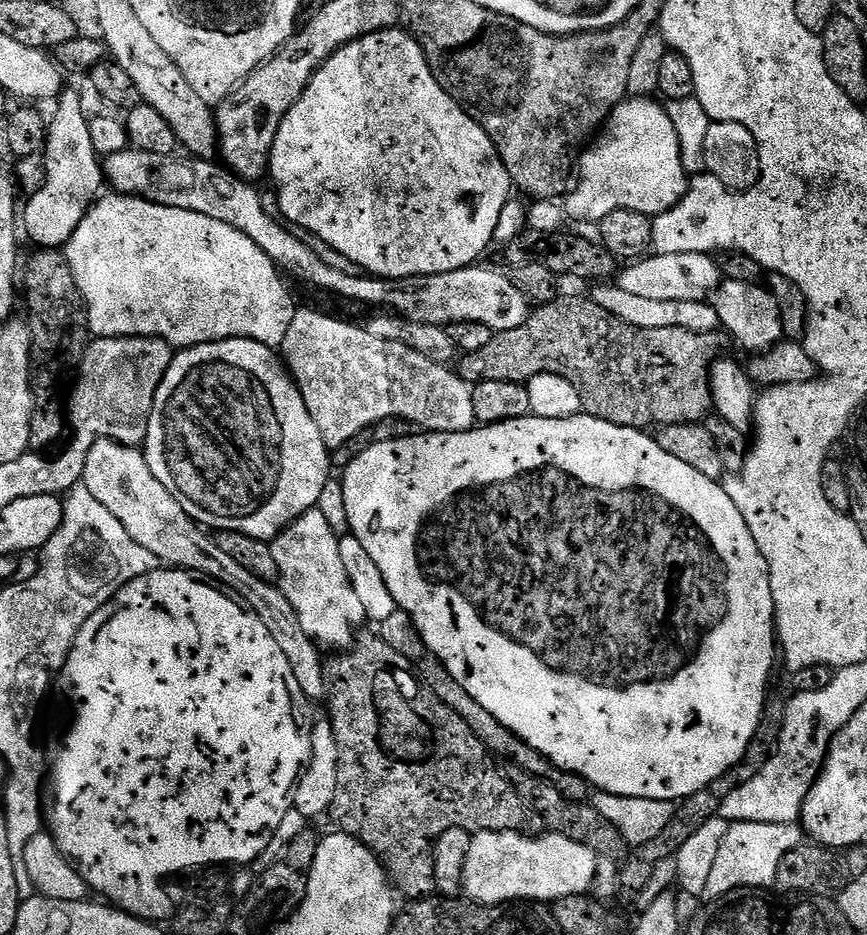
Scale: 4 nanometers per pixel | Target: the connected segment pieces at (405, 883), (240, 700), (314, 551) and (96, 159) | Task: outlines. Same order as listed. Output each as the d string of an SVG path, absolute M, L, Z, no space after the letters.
M372 634L365 640L357 639L343 654L336 654L333 660L325 659L324 666L324 687L326 689L326 705L328 704L327 719L332 723L333 736L336 739L338 752L337 764L337 789L334 790L334 798L330 807L332 820L339 831L353 836L360 844L365 844L379 860L384 872L388 875L391 887L397 893L405 896L405 901L415 902L429 899L436 892L436 879L434 878L434 866L432 850L436 839L442 834L457 828L469 834L478 832L519 832L521 836L531 836L533 838L541 835L545 831L544 820L536 811L530 807L527 799L512 789L512 784L506 777L500 776L497 761L491 752L488 751L483 742L476 737L474 730L441 702L434 693L429 692L419 679L414 675L413 669L395 650L390 650L386 642L382 642L379 635Z
M157 567L155 572L142 574L142 578L134 578L134 582L122 586L122 590L118 590L118 594L114 594L114 598L103 604L85 622L82 630L78 630L62 669L63 676L76 713L64 736L64 749L56 760L56 773L50 776L52 808L50 804L46 824L60 853L80 871L89 889L100 895L97 897L103 898L111 907L137 917L140 911L150 907L146 890L151 889L153 882L162 878L164 872L178 870L184 874L187 868L204 868L207 864L248 866L266 850L290 807L293 789L305 770L306 736L304 732L300 733L296 712L292 709L293 689L286 654L282 654L270 630L262 626L262 618L258 618L239 595L229 594L221 585L191 571Z
M319 507L311 508L306 514L302 514L297 518L289 528L284 529L276 535L275 540L271 541L272 553L274 554L274 562L278 562L278 574L280 575L278 587L280 591L286 594L286 598L290 602L290 606L294 606L294 614L298 614L298 622L302 622L302 630L306 630L306 634L312 640L315 640L317 645L323 646L325 649L336 648L332 650L344 650L353 643L354 635L352 631L359 626L360 623L365 623L366 617L362 610L362 602L358 602L358 594L354 594L354 586L350 586L350 578L346 578L346 568L342 566L342 554L338 554L338 546L340 545L340 536L338 532L332 529L332 524L328 521L328 516L324 512L320 512Z
M65 87L55 101L56 113L48 120L48 137L44 143L44 185L37 192L27 197L28 205L22 208L22 232L36 243L35 247L40 250L60 250L68 245L74 230L82 218L86 218L88 209L96 203L101 195L100 187L105 187L104 170L101 157L96 155L94 142L90 138L90 126L88 125L89 113L84 113L84 100L72 89Z

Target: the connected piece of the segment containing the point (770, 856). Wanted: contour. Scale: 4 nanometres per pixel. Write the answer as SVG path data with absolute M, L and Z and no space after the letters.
M731 823L709 873L701 899L705 903L720 900L742 888L764 890L775 885L778 865L790 850L804 842L803 829L797 824Z

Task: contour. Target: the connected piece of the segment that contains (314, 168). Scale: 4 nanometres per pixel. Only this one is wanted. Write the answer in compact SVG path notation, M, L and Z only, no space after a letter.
M399 27L387 28L350 42L325 60L321 68L310 78L302 98L298 98L298 102L290 106L286 118L282 118L278 126L278 134L274 138L270 157L270 180L271 176L276 183L276 200L280 203L281 212L279 215L289 225L297 224L305 227L306 230L322 238L327 246L333 247L338 254L342 254L349 265L357 264L352 266L363 270L367 275L386 280L446 274L475 265L479 261L476 259L488 247L493 247L498 218L502 218L502 210L510 203L508 191L513 191L514 188L506 166L494 142L490 142L486 130L482 130L482 126L474 122L472 115L464 111L454 98L450 98L450 94L446 94L442 86L438 86L426 62L426 54L422 46L418 46L416 39Z

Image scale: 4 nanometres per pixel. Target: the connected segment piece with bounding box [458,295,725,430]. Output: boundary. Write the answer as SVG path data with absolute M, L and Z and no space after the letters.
M563 296L539 305L522 326L492 335L482 350L463 353L458 360L460 377L470 385L482 382L527 385L538 374L554 374L566 378L578 390L581 409L587 415L619 428L655 430L666 424L698 424L713 411L710 373L713 362L725 351L725 337L720 332L699 333L681 328L646 330L614 318L614 314L602 310L590 298Z

